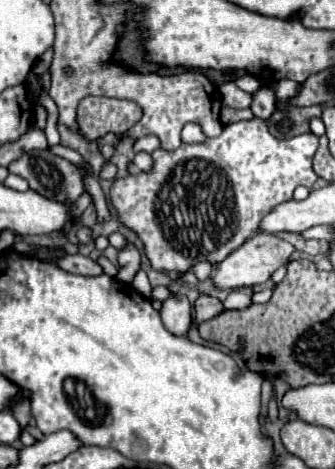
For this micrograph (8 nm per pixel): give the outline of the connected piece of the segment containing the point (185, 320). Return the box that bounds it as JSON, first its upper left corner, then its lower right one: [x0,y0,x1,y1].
[161,295,191,335]

